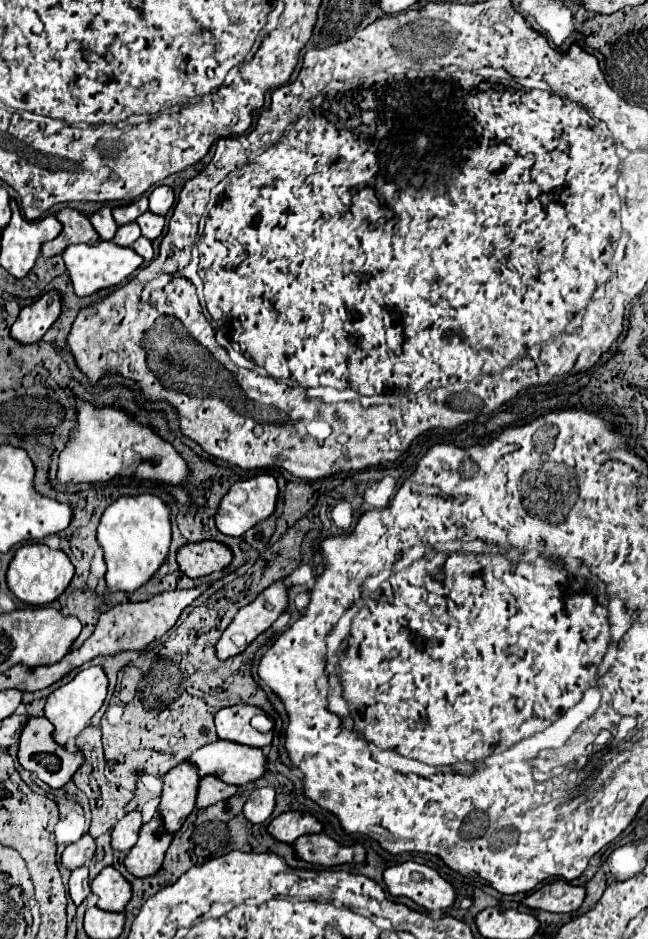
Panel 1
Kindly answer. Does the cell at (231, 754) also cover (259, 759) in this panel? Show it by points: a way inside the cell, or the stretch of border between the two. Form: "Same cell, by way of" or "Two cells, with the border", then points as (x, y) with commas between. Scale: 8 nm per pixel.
Same cell, by way of (243, 764)

